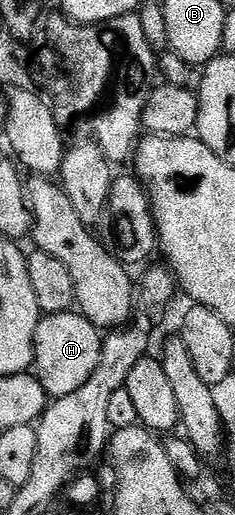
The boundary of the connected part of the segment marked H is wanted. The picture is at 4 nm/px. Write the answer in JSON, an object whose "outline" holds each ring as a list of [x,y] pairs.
{"outline":[[[77,311],[52,312],[43,315],[36,326],[34,339],[33,375],[37,376],[40,386],[44,386],[47,397],[57,398],[80,390],[92,370],[100,363],[104,336],[99,328]]]}

